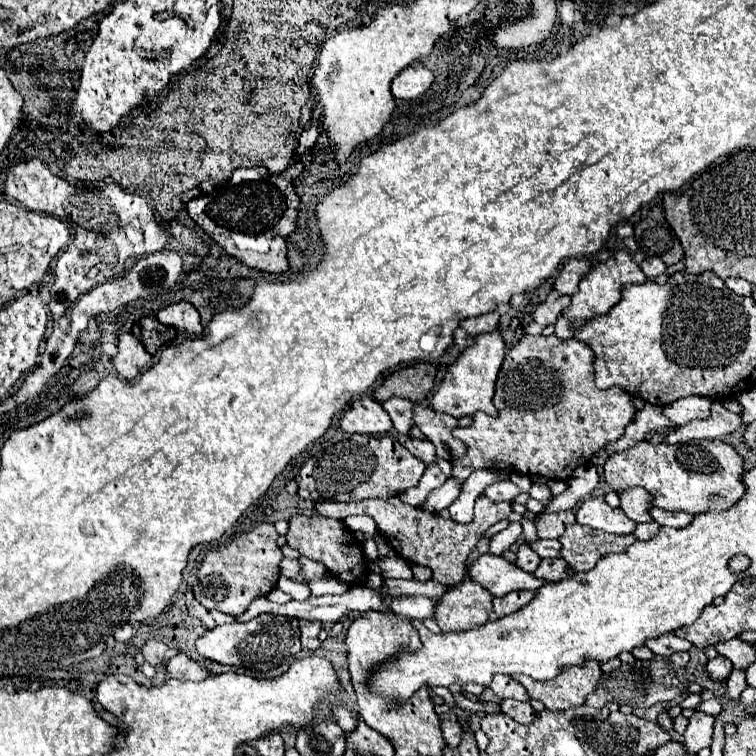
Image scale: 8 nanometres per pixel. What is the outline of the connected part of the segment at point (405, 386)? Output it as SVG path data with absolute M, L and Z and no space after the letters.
M422 361L388 375L384 383L374 389L374 399L382 403L390 397L402 397L420 403L426 399L426 393L432 389L434 379L436 379L436 367Z

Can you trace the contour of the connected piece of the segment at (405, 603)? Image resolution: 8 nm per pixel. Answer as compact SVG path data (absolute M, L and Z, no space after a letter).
M404 595L392 599L392 611L400 617L412 617L412 619L424 619L432 617L436 601L424 599L424 597L414 597L414 595Z

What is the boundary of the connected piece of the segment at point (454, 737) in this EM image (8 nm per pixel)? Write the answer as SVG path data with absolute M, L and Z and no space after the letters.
M442 721L442 735L444 735L448 747L454 749L454 747L458 747L458 743L462 739L462 729L456 721Z

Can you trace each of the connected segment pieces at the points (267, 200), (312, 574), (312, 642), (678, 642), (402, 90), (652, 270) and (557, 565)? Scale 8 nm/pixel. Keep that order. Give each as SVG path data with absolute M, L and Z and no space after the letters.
M314 115L300 135L300 147L296 151L296 165L286 169L282 175L274 177L264 167L236 169L228 183L214 189L208 195L200 195L186 205L188 215L196 225L200 225L230 257L246 263L248 267L282 273L288 269L286 259L286 237L296 231L298 215L298 195L292 187L294 177L302 173L300 155L314 145L320 135L320 123Z
M300 557L302 575L308 579L308 587L312 595L342 595L348 591L348 585L336 577L326 578L327 569L323 563L316 562L306 557Z
M298 621L300 623L300 641L302 641L302 647L308 649L308 651L316 651L322 647L320 639L318 639L318 633L322 629L322 623L320 621Z
M664 633L664 635L660 635L660 637L648 639L646 647L648 647L654 655L670 657L674 651L690 651L692 645L690 645L686 639L676 637L674 633Z
M420 63L408 65L392 81L392 93L398 99L418 99L434 81L430 69Z
M650 257L650 259L644 259L640 263L640 269L644 271L646 279L654 279L654 277L658 277L658 275L662 275L666 271L666 265L664 265L664 261L660 257Z
M556 557L556 559L542 559L538 569L534 571L534 575L538 579L544 579L544 581L560 581L560 579L568 577L570 571L568 571L564 559Z

